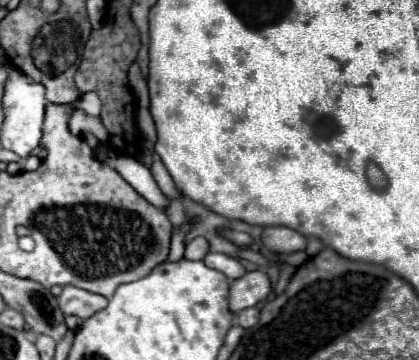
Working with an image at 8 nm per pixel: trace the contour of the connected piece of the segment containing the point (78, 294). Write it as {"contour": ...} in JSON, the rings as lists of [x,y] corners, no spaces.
{"contour":[[[65,285],[63,293],[57,297],[59,307],[63,309],[63,315],[77,315],[81,319],[93,317],[95,313],[99,313],[99,309],[107,307],[107,299],[103,295],[95,295],[91,291],[73,287],[73,285]]]}

